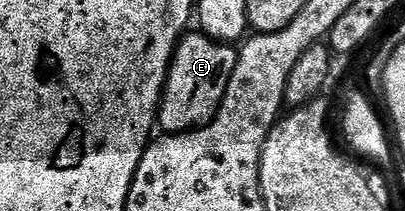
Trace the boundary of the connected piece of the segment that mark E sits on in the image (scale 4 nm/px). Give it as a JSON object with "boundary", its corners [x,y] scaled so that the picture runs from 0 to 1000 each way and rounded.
{"boundary":[[[499,156],[454,161],[432,218],[422,322],[412,336],[412,398],[393,474],[388,583],[412,630],[479,621],[531,559],[541,493],[570,379],[585,242],[578,218],[536,204]]]}

